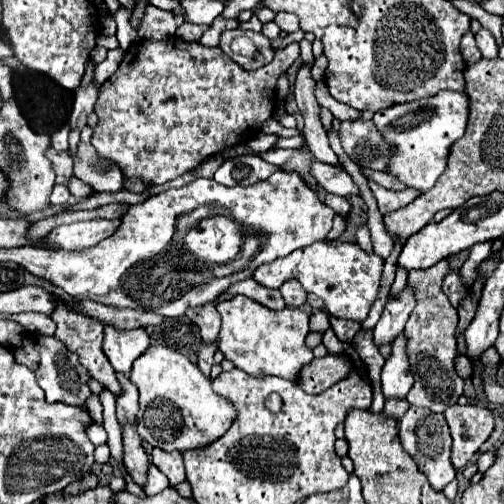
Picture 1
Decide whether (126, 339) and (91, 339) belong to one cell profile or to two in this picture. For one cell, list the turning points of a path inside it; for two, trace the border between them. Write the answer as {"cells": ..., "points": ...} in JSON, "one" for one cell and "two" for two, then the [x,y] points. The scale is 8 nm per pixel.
{"cells":"two","points":[[106,325],[102,349],[105,356],[109,359],[110,365],[116,370],[116,373]]}

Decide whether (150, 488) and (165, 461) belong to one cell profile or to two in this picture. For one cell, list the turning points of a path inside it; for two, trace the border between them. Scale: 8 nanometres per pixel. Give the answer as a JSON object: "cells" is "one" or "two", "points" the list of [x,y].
{"cells":"two","points":[[152,463],[155,466],[157,466],[157,468],[159,468],[159,470],[163,472],[163,474],[165,474],[165,476],[169,479],[170,487]]}

